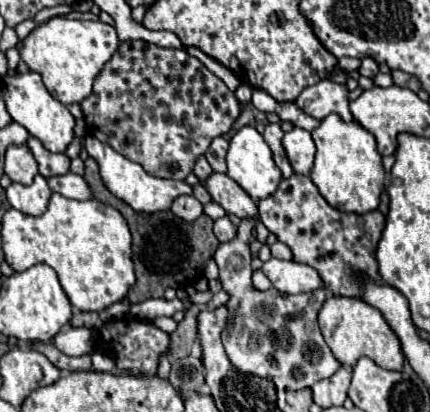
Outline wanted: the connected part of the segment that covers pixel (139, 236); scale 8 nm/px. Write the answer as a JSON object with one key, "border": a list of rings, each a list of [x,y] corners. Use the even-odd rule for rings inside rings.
{"border":[[[92,157],[86,159],[84,179],[92,187],[94,199],[98,199],[106,205],[112,205],[128,221],[128,227],[132,233],[132,257],[134,257],[134,267],[136,267],[136,283],[128,293],[128,299],[132,305],[142,303],[150,297],[164,297],[164,291],[168,287],[174,287],[174,289],[188,287],[204,277],[206,259],[210,255],[214,255],[214,249],[218,249],[218,245],[220,245],[212,231],[214,221],[210,217],[202,215],[194,223],[184,223],[172,211],[160,211],[160,213],[150,213],[150,215],[136,213],[122,199],[114,197],[106,189],[106,185],[102,185],[102,177],[98,173],[98,163]]]}

